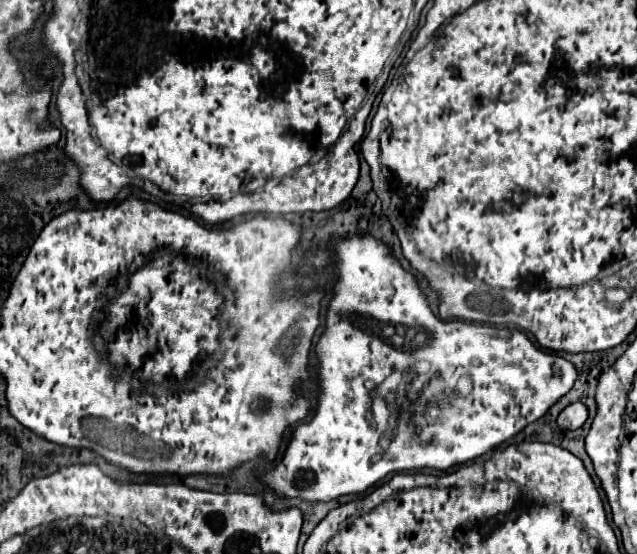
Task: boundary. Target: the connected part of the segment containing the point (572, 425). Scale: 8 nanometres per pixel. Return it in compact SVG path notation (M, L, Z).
M572 403L568 405L556 419L560 429L578 429L584 425L584 421L588 419L588 409L584 403Z

